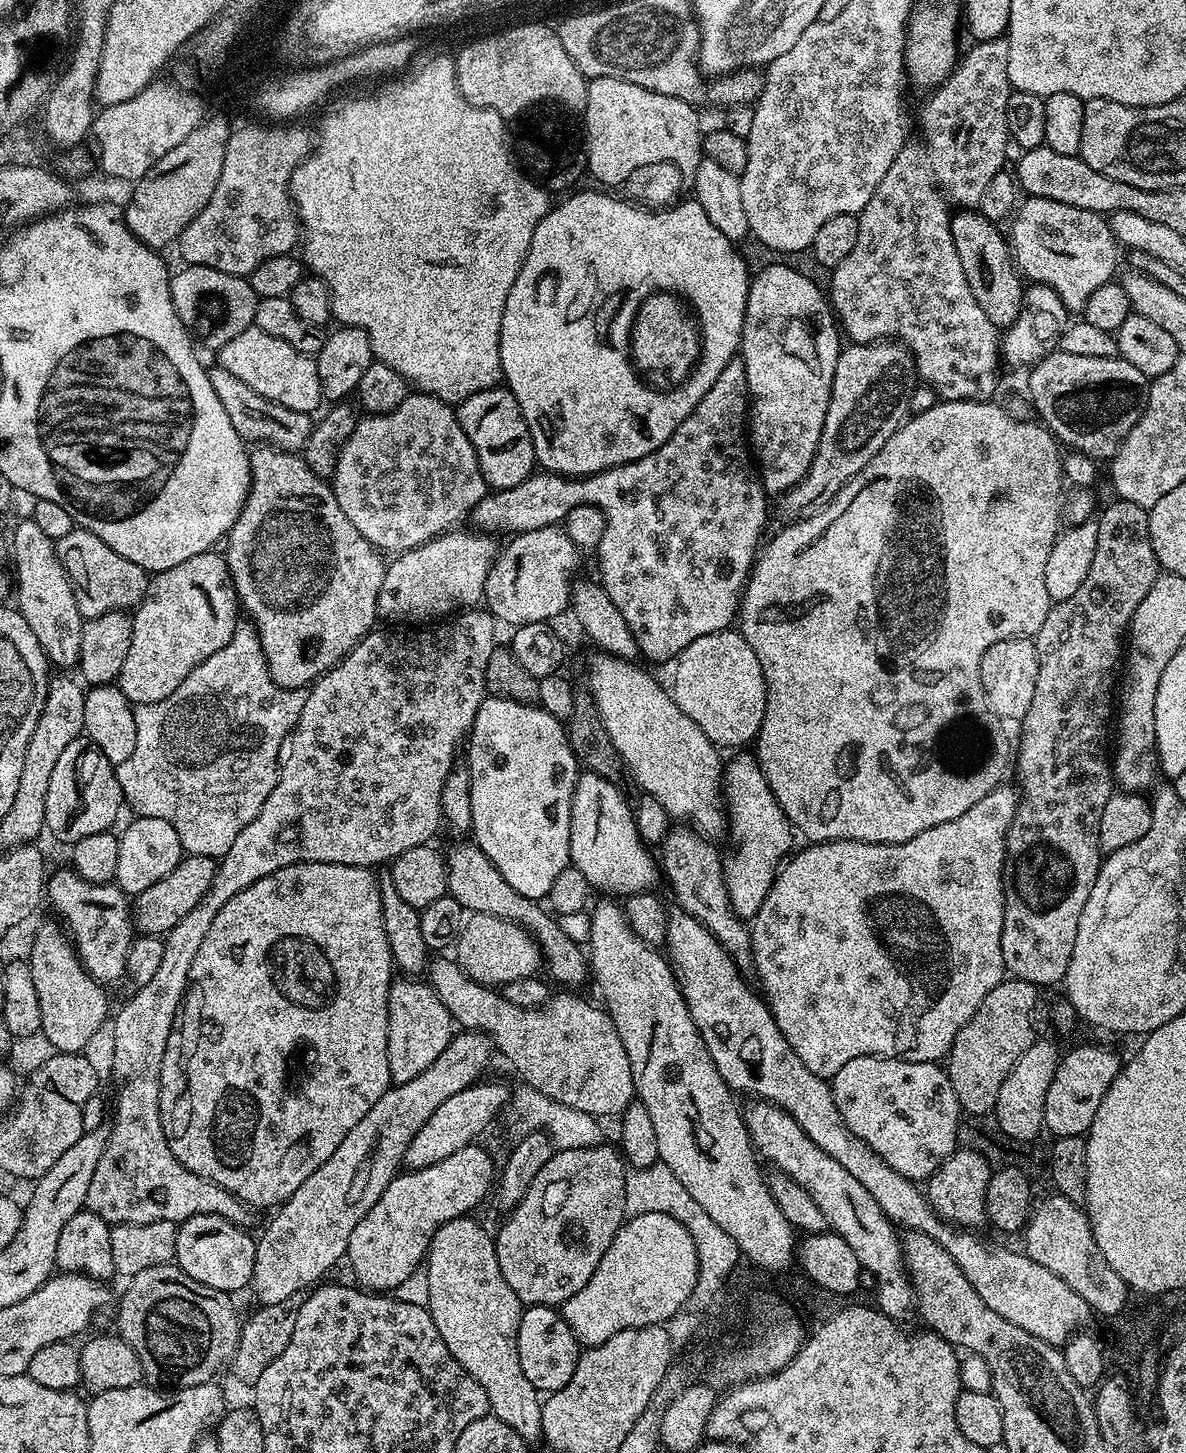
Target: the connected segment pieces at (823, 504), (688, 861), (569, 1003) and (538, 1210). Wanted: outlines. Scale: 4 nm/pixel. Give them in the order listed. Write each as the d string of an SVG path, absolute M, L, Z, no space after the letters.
M893 339L841 347L838 366L834 366L830 406L826 406L826 422L822 426L822 438L818 438L814 462L810 462L810 470L806 470L802 482L775 501L775 519L777 516L779 523L787 526L823 512L904 423L909 415L910 394L917 384L912 353Z
M691 826L669 827L666 838L658 852L662 876L672 887L679 909L702 922L721 946L725 948L736 965L742 970L753 967L752 929L739 914L732 910L730 894L724 881L724 862L721 849L716 849L711 839L705 838Z
M444 954L437 956L440 956L437 960L436 957L429 959L426 980L436 991L446 1010L450 1010L453 1021L461 1029L483 1032L490 1037L497 1053L501 1053L510 1062L527 1087L538 1089L547 1097L554 1098L554 1102L562 1102L574 1110L582 1110L597 1118L616 1118L627 1110L636 1096L630 1058L626 1058L626 1046L622 1046L622 1038L619 1038L613 1020L603 1007L596 1007L586 999L568 993L571 991L564 990L561 991L564 992L562 994L555 993L549 997L539 1008L523 1008L507 1000L495 987L471 980L455 959L448 957L447 960L444 957L447 955Z
M607 1142L592 1144L589 1148L562 1148L553 1151L550 1162L546 1162L546 1166L542 1166L542 1170L538 1170L534 1182L530 1182L530 1190L526 1190L522 1202L518 1202L518 1206L503 1217L504 1225L498 1230L495 1229L494 1232L498 1266L502 1266L502 1278L506 1278L506 1286L510 1286L510 1290L514 1290L514 1294L518 1294L521 1305L562 1306L571 1296L578 1294L578 1290L582 1290L582 1286L586 1286L586 1282L590 1282L590 1274L594 1274L594 1270L598 1270L598 1262L602 1262L602 1254L606 1254L610 1242L616 1237L616 1231L626 1219L624 1207L626 1206L627 1177L626 1161L621 1149L616 1146L611 1148Z

